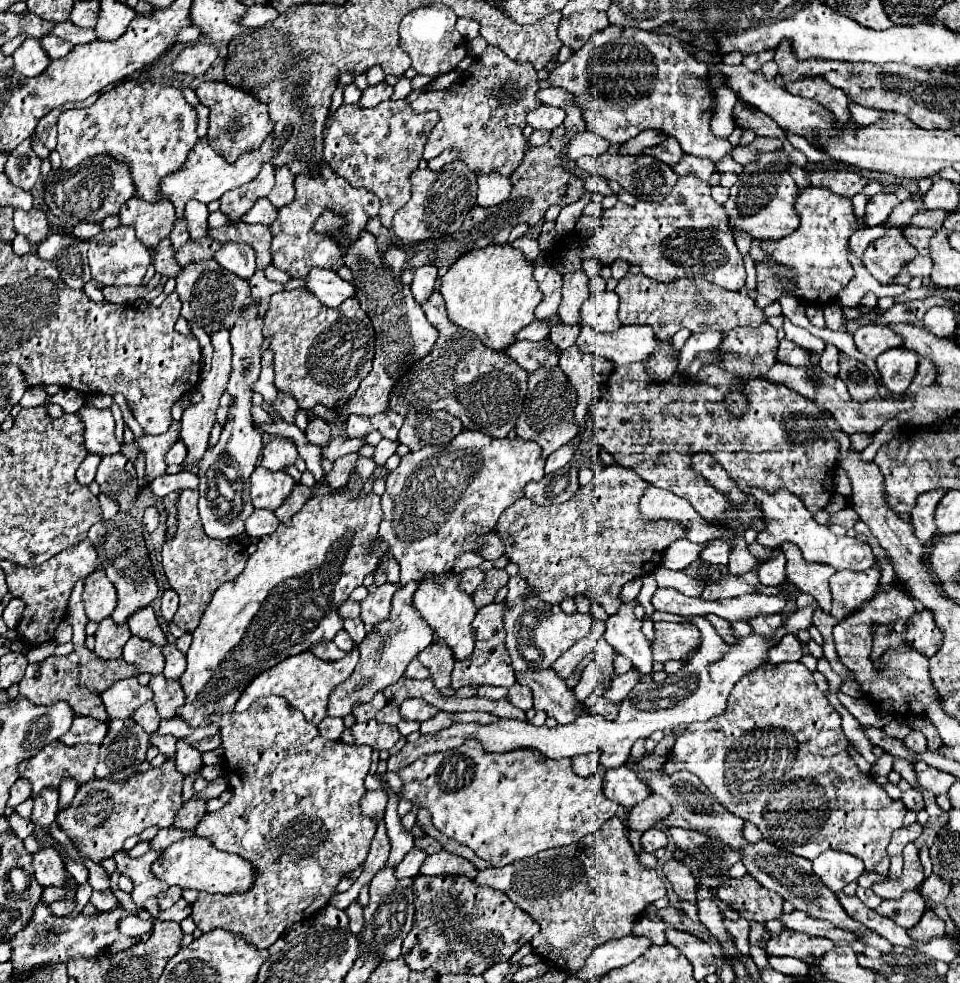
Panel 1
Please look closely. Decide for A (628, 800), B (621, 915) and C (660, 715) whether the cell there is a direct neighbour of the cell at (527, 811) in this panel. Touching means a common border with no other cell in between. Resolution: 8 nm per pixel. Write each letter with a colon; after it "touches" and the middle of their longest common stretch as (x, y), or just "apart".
A: touches (607, 795)
B: touches (554, 847)
C: touches (486, 751)

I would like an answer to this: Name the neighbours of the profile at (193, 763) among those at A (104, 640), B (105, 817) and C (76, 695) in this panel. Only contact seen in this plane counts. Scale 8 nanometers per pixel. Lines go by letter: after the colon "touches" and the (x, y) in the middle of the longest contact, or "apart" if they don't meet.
A: apart
B: touches (178, 768)
C: apart

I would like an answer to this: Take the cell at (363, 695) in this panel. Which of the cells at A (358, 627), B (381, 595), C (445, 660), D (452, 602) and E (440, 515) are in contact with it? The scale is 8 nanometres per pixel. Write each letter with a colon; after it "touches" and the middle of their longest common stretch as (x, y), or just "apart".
A: touches (363, 637)
B: touches (389, 609)
C: touches (424, 648)
D: touches (420, 614)
E: touches (409, 581)

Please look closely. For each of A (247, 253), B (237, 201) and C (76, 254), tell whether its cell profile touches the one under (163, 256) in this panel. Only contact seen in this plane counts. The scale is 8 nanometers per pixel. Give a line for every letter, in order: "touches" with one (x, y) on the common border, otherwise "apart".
A: apart
B: apart
C: apart

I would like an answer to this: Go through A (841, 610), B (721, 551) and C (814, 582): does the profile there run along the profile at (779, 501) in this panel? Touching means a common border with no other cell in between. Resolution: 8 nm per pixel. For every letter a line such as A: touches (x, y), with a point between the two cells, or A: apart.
A: touches (855, 571)
B: apart
C: touches (804, 558)

